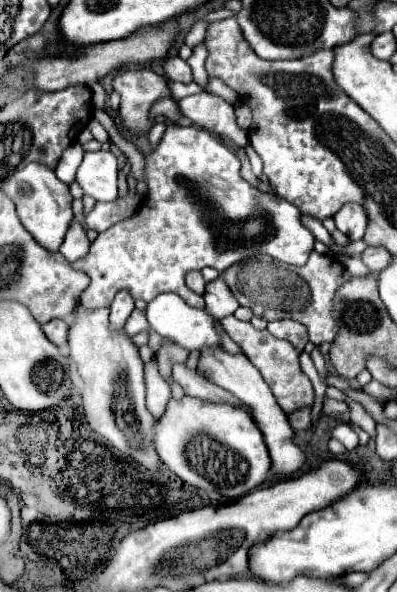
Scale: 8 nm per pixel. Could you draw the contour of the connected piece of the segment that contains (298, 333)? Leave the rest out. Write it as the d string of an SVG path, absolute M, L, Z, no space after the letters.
M281 319L281 321L271 321L267 331L273 335L273 337L283 337L287 339L291 345L297 347L297 351L303 351L303 347L307 345L309 341L309 335L307 335L307 327L303 327L299 321L293 321L293 319Z

